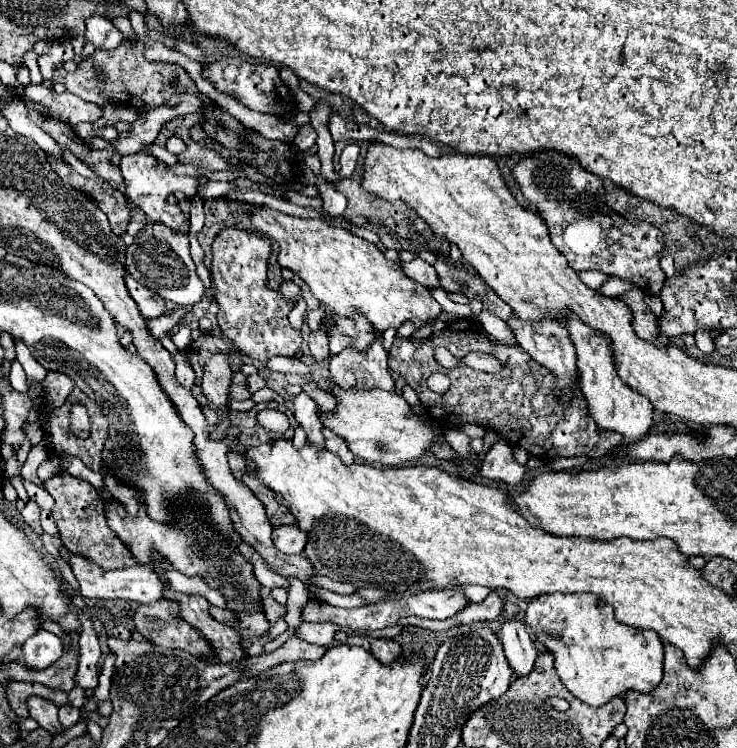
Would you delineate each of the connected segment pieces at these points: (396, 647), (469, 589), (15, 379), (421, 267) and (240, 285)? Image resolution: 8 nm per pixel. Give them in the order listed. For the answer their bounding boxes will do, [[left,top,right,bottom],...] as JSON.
[[371,638,402,664],[462,585,491,603],[10,360,28,392],[402,258,440,288],[210,227,302,362]]

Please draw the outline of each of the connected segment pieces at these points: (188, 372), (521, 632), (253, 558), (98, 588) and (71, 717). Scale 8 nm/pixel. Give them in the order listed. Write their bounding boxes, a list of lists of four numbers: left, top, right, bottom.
[[174,352,196,390],[500,618,538,676],[248,550,288,590],[70,554,162,604],[58,704,80,728]]

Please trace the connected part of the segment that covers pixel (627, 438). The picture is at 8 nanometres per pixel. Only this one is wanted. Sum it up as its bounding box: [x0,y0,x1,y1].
[568,318,654,456]

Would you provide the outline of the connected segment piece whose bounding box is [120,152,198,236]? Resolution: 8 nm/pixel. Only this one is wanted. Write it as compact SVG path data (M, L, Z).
M138 152L138 154L128 154L120 158L120 170L124 176L124 184L126 184L126 196L144 210L144 214L152 220L152 222L160 222L164 226L168 226L170 230L174 230L176 234L190 234L190 220L182 214L182 210L177 205L171 205L166 201L166 196L175 191L181 191L188 200L192 201L198 194L193 193L196 190L196 180L190 176L176 176L172 172L166 170L166 166L156 160L154 156L146 154L146 152Z

